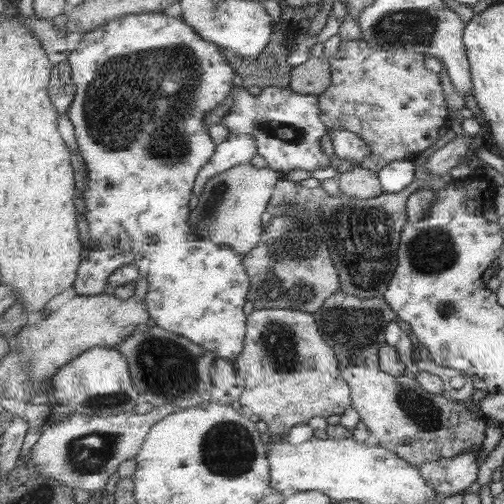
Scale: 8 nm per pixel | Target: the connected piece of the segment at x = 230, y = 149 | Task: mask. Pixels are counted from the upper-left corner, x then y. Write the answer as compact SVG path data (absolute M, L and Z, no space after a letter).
M231 134L225 142L216 146L215 154L198 174L195 194L200 198L201 188L205 189L207 182L215 179L218 174L251 162L255 156L257 156L257 141L250 134Z

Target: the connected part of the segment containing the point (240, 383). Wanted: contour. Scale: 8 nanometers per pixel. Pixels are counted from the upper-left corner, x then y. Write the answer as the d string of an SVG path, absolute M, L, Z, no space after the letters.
M159 326L148 328L145 332L135 333L119 345L121 352L130 360L130 369L136 387L140 390L145 401L155 407L164 404L176 404L178 411L200 407L211 403L231 404L238 401L245 392L245 381L238 375L235 362L217 356L215 352L207 351L202 345L195 344L187 337L168 332Z

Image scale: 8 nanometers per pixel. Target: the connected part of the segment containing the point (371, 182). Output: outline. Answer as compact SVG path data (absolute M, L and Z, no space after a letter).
M356 166L353 170L339 175L343 195L357 199L373 199L384 194L380 173L369 168Z

